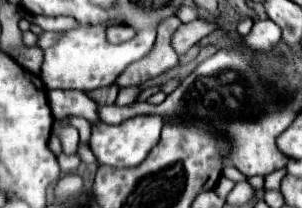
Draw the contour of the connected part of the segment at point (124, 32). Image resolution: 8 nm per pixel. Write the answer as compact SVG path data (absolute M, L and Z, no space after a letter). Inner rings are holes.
M120 25L120 27L108 29L108 39L110 39L110 41L126 41L126 39L130 39L130 37L132 37L132 29L130 29L130 27Z

